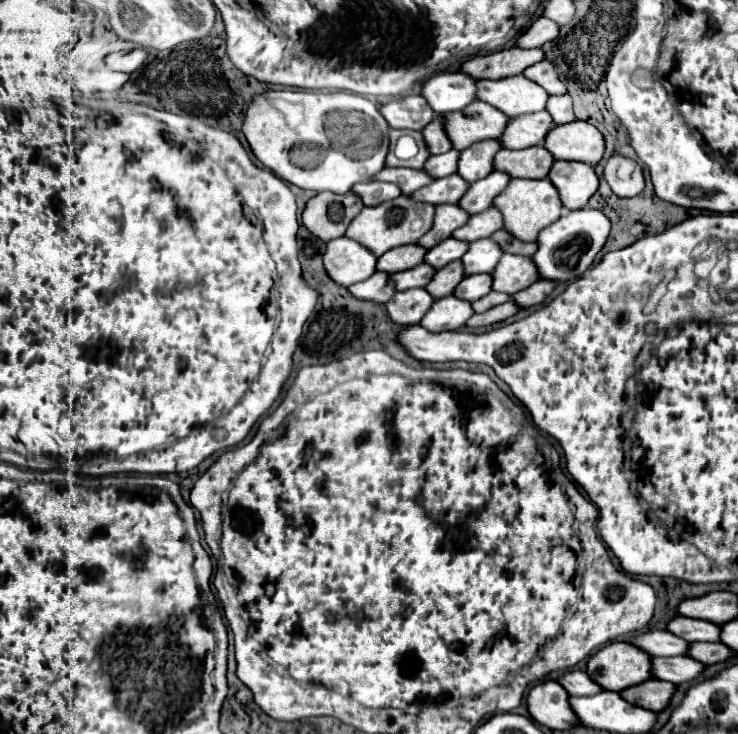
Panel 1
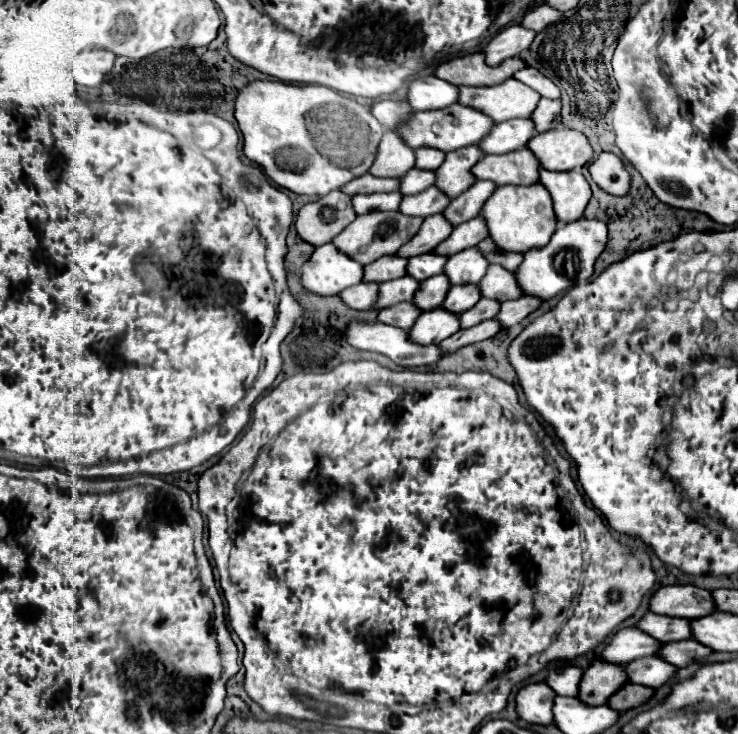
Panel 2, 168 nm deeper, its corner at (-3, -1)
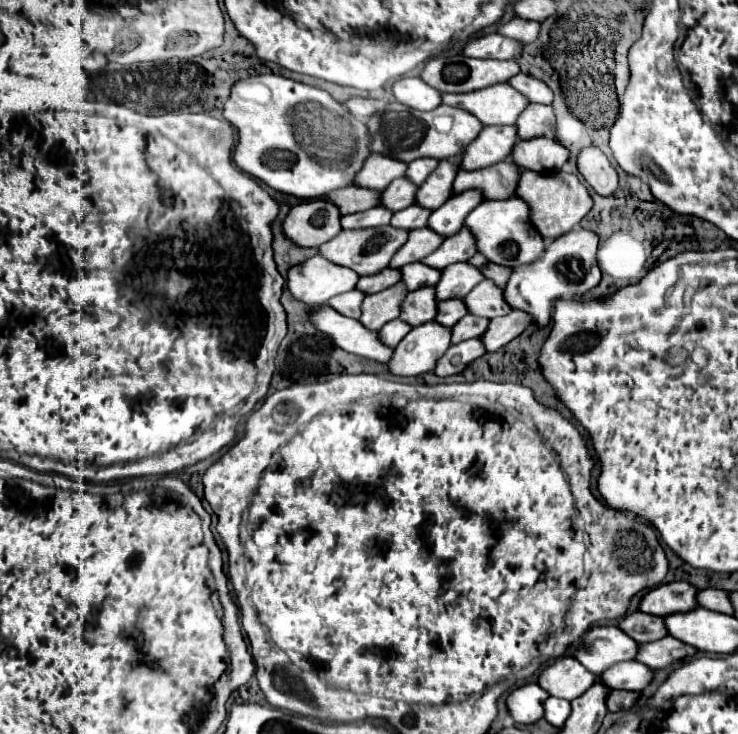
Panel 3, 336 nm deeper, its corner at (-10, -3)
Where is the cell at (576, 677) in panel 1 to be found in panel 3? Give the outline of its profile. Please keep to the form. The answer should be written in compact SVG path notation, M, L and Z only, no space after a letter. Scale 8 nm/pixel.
M561 656L541 670L537 684L547 690L549 696L571 702L579 698L591 684L595 684L595 676L573 656Z

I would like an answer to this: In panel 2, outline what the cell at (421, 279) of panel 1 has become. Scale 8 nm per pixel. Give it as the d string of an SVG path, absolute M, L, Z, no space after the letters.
M412 276L382 282L380 284L380 300L376 302L376 308L380 310L380 308L398 304L398 302L404 302L404 300L412 300L418 286L420 286L420 280L416 280Z

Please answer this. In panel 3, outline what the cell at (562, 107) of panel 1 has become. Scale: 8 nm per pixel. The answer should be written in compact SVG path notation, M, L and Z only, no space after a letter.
M529 104L515 122L517 138L531 140L537 136L549 136L555 128L555 114L551 106Z

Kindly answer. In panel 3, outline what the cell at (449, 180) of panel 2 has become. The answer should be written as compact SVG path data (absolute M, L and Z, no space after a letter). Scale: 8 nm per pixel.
M441 160L437 168L427 176L427 180L415 192L415 204L427 210L435 210L447 202L451 196L451 182L455 180L455 164Z

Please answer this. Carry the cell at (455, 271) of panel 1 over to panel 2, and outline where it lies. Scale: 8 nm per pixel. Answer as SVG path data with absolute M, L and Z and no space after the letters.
M438 274L438 276L432 276L432 278L428 278L420 284L420 288L416 290L414 300L416 300L418 308L422 308L422 310L440 308L444 304L444 298L446 298L448 290L450 290L448 276Z

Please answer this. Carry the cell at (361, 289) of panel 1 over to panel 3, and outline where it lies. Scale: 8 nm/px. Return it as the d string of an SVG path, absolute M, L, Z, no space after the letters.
M351 290L351 292L345 292L345 294L339 294L339 296L331 298L331 300L329 300L329 306L331 306L333 310L337 310L339 314L347 316L347 318L359 318L363 298L365 298L363 292Z

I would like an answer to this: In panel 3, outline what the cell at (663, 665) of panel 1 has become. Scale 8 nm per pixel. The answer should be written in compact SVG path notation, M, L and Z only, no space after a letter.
M629 660L629 662L619 662L613 664L611 668L607 668L597 680L611 688L611 690L631 690L631 692L641 692L649 680L653 678L651 668L643 666L641 662Z

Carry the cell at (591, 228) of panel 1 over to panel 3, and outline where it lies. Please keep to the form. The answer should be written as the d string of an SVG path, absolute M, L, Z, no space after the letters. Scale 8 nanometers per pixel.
M573 228L571 232L555 238L545 246L543 254L535 262L513 268L503 288L505 302L515 310L527 312L537 328L545 328L549 324L555 300L581 298L585 292L599 284L601 270L597 266L597 244L597 234L585 228Z

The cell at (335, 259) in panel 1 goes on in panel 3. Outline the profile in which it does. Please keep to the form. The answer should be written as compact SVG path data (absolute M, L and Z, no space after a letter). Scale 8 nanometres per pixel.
M313 256L287 272L289 292L305 304L327 304L329 298L353 290L359 276L353 270L335 266L323 256Z

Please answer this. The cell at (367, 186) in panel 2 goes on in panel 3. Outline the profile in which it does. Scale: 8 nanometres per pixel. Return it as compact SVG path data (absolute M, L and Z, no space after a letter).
M351 184L345 188L333 190L329 194L329 200L339 208L341 216L345 216L345 214L355 214L355 212L375 208L379 204L379 196L381 192L377 190L359 190L357 186Z

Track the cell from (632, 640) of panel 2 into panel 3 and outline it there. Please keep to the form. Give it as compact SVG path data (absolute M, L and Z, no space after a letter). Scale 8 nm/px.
M593 626L575 648L575 658L595 676L615 662L633 660L637 644L617 626Z

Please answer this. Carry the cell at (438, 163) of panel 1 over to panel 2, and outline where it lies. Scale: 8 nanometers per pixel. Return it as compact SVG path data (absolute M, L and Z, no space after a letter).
M412 168L404 178L400 178L400 194L418 194L434 184L434 170L420 170Z

